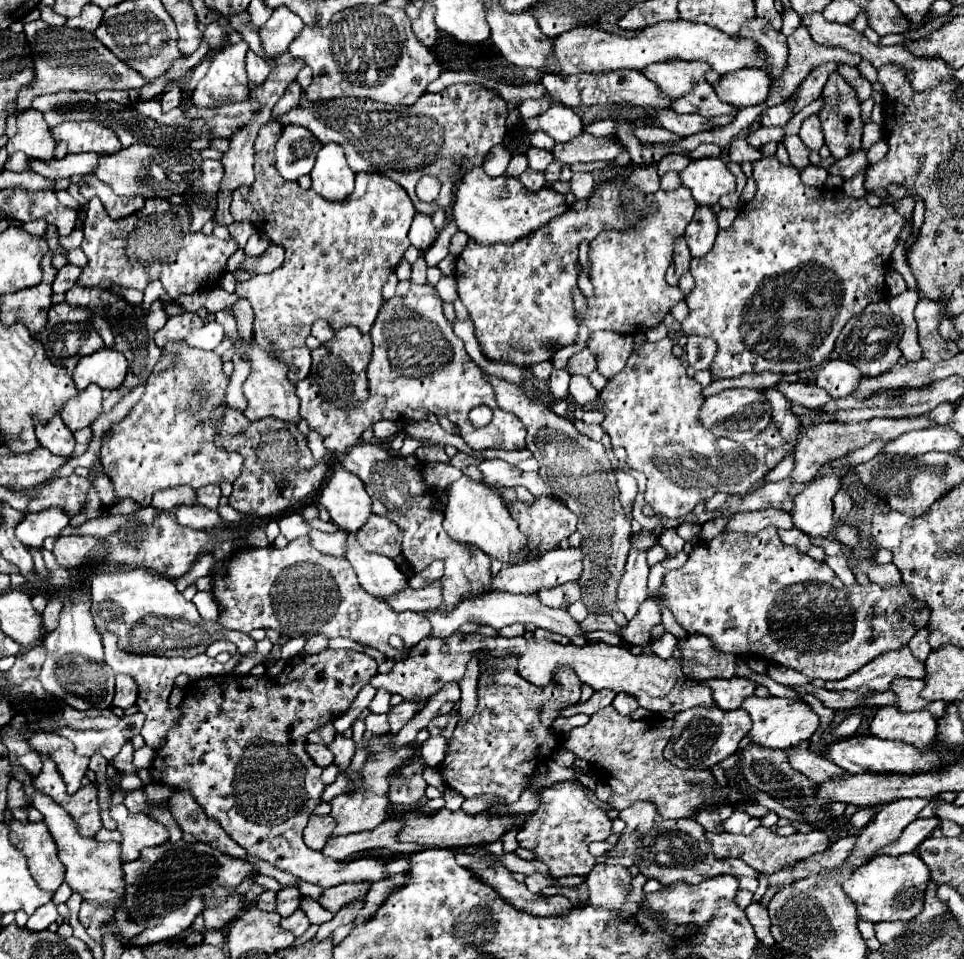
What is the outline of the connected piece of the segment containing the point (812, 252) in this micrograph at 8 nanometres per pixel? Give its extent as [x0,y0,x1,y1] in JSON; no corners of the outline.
[681,156,905,380]

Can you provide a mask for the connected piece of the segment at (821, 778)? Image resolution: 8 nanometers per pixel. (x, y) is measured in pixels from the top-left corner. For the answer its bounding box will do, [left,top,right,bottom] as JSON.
[789,750,847,784]

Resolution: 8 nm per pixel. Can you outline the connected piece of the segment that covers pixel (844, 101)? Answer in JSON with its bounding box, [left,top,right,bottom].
[819,72,863,158]

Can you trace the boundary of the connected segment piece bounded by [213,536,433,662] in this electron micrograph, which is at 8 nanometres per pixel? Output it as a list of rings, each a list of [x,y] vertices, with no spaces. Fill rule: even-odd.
[[[307,536],[289,542],[283,550],[245,548],[231,554],[213,574],[213,596],[219,604],[219,624],[249,634],[255,628],[275,628],[289,638],[325,634],[327,638],[345,636],[355,642],[381,650],[387,658],[405,660],[411,648],[423,638],[431,638],[431,624],[419,612],[393,612],[387,604],[367,594],[357,582],[349,560],[321,554],[309,544]],[[299,574],[321,574],[321,578],[299,578]],[[399,636],[403,650],[391,648],[389,638]]]

